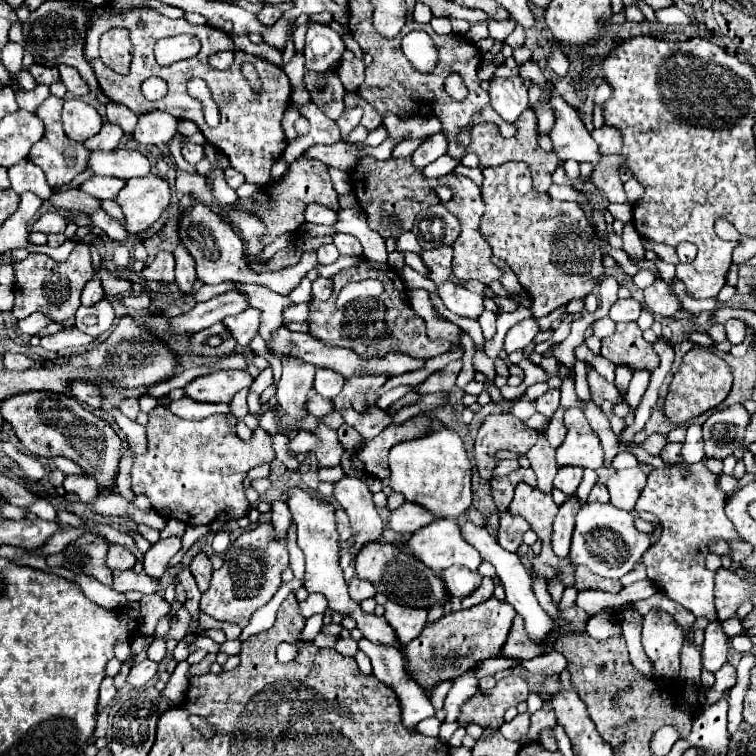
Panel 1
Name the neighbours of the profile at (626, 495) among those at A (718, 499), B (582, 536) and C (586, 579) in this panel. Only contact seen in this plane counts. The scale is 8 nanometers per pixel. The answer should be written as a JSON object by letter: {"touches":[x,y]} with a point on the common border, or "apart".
{"A":{"touches":[640,494]},"B":{"touches":[621,508]},"C":"apart"}

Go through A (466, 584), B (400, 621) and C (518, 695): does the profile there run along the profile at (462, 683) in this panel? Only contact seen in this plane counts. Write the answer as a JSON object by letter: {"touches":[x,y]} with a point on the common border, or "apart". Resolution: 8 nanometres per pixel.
{"A":"apart","B":"apart","C":{"touches":[466,702]}}

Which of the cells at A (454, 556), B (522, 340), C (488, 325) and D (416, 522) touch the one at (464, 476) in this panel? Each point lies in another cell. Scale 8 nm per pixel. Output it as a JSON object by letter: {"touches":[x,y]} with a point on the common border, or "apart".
{"A":{"touches":[447,518]},"B":"apart","C":"apart","D":{"touches":[422,508]}}

